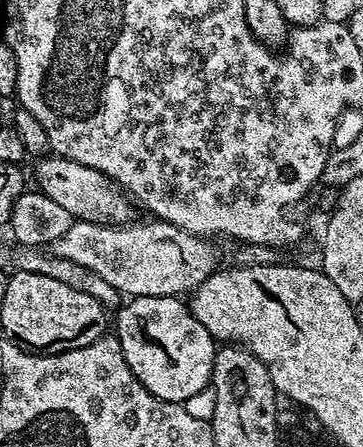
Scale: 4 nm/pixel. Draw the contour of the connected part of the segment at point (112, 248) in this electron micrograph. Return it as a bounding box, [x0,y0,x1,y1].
[48,219,219,297]

